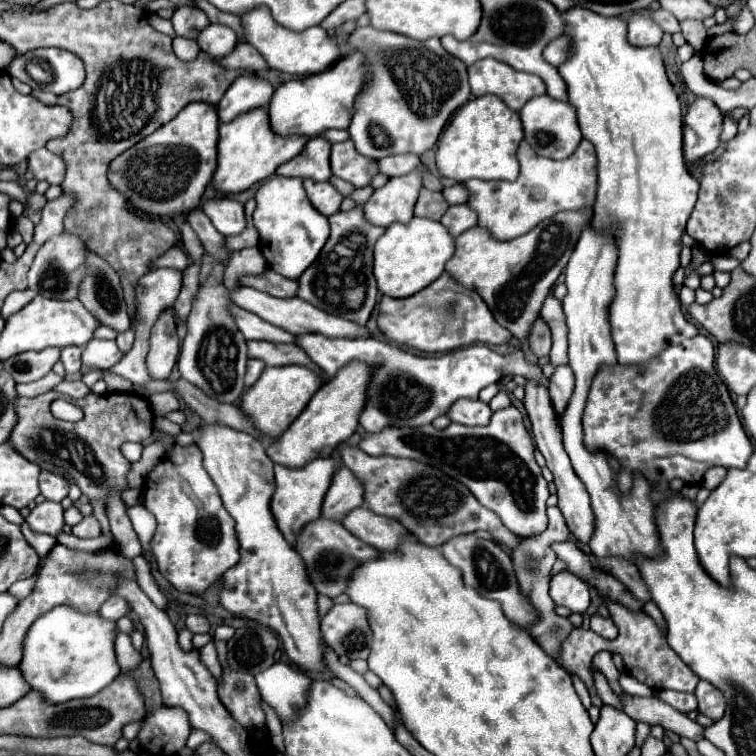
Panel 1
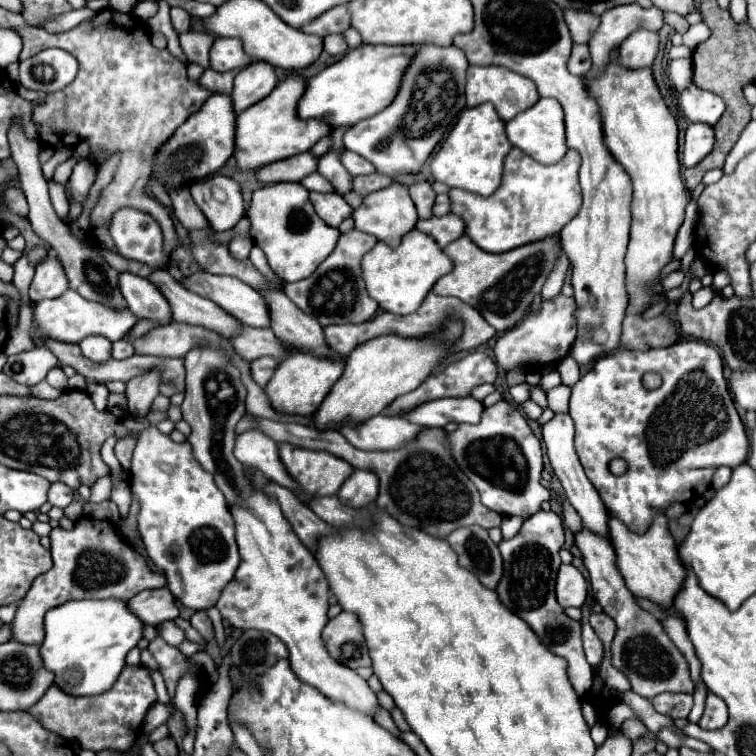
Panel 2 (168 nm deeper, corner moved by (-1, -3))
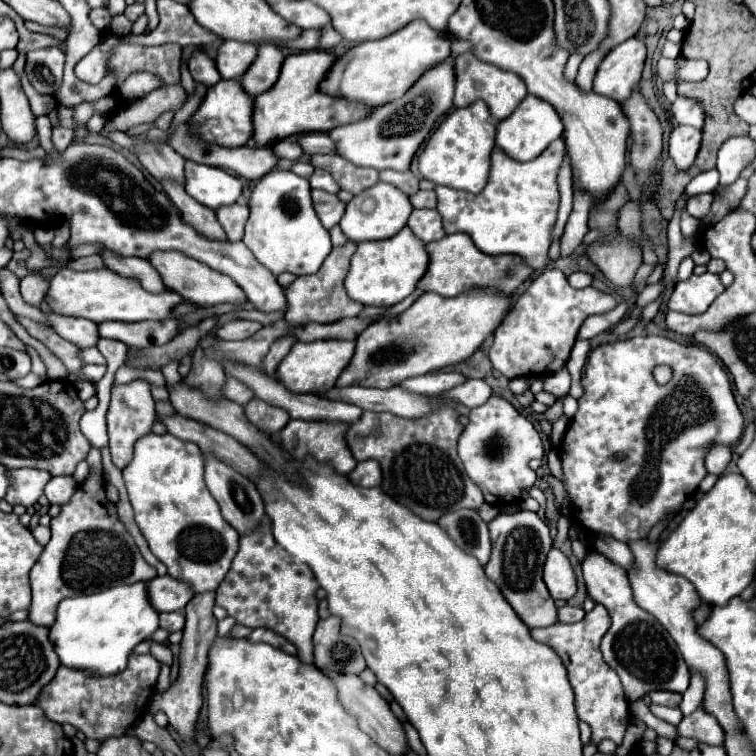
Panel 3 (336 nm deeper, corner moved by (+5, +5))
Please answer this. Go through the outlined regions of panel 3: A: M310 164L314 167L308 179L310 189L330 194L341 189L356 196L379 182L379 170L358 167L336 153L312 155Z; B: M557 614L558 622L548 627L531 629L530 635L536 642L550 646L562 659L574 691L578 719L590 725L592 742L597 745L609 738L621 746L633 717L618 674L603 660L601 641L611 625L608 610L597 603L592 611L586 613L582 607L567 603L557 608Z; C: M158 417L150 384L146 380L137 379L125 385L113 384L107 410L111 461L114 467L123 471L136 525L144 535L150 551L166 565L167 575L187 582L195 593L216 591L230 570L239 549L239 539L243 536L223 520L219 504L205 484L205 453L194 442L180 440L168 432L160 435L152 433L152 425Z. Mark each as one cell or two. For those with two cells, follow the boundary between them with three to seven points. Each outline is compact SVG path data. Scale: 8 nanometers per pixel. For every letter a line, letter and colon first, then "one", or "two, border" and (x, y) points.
A: two, border (314, 169), (324, 169), (341, 188)
B: two, border (586, 613), (578, 621), (558, 621)
C: two, border (150, 432), (142, 435), (136, 441), (133, 446), (133, 455), (123, 471)

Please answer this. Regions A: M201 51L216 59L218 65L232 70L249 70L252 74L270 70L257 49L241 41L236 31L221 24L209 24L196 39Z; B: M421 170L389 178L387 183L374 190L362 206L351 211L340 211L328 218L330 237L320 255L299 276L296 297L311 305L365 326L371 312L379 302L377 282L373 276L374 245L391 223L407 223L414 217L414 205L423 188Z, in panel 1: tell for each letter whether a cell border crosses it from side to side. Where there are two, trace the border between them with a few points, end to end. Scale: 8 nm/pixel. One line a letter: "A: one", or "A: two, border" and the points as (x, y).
A: two, border (240, 40), (227, 56), (222, 56), (217, 61)
B: two, border (362, 206), (362, 216), (368, 222), (384, 228)

